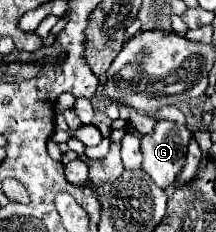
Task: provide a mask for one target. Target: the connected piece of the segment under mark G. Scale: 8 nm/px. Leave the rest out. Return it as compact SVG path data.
M159 120L151 134L141 138L143 150L143 170L155 180L163 190L175 184L177 174L185 164L187 144L191 132L187 126L179 126L169 120Z

